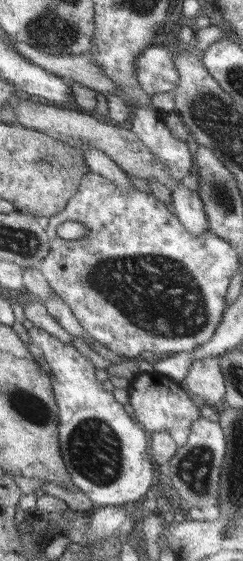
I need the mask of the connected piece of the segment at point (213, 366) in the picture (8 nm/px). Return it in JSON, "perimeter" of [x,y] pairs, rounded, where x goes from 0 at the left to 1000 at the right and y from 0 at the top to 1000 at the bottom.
{"perimeter":[[[901,635],[798,643],[753,676],[790,701],[831,708],[844,718],[877,727],[914,727],[934,699],[930,674],[918,658],[905,658],[897,640]]]}

